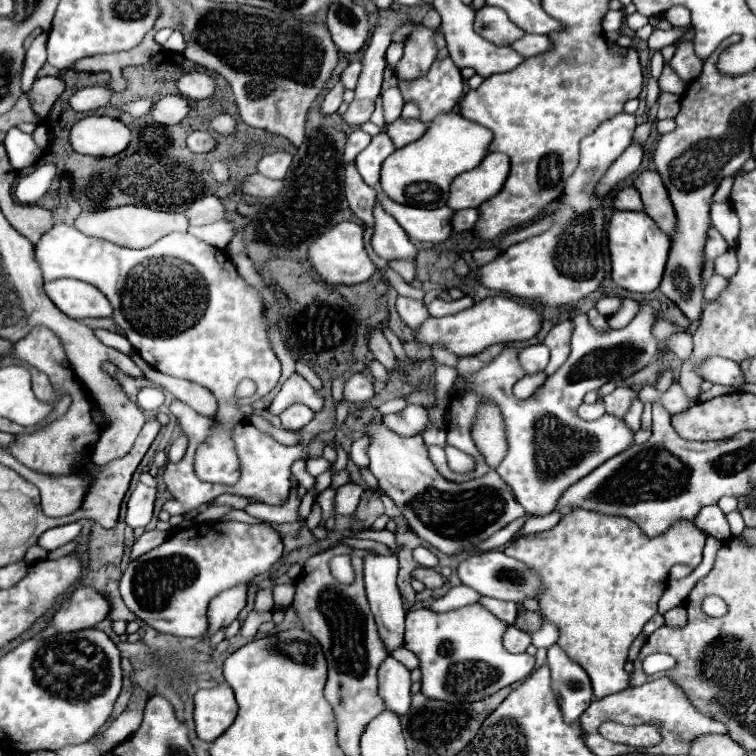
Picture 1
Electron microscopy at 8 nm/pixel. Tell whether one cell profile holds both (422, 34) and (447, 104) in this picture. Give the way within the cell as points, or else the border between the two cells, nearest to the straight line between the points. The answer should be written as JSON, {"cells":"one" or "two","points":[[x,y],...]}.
{"cells":"two","points":[[399,81],[413,81],[427,75],[432,63],[436,60]]}

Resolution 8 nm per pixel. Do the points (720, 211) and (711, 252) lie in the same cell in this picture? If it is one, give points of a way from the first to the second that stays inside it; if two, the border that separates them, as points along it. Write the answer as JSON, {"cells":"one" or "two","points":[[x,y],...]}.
{"cells":"two","points":[[712,226],[714,226],[720,232],[720,235],[722,235],[722,237],[724,237],[724,239],[728,242],[729,248]]}

